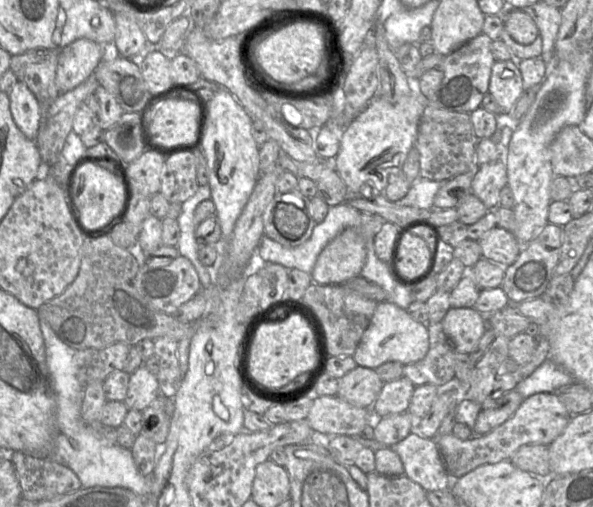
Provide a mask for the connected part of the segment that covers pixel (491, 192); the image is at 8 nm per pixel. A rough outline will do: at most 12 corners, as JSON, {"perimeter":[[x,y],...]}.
{"perimeter":[[505,162],[482,164],[471,192],[489,210],[500,203],[507,186]]}

